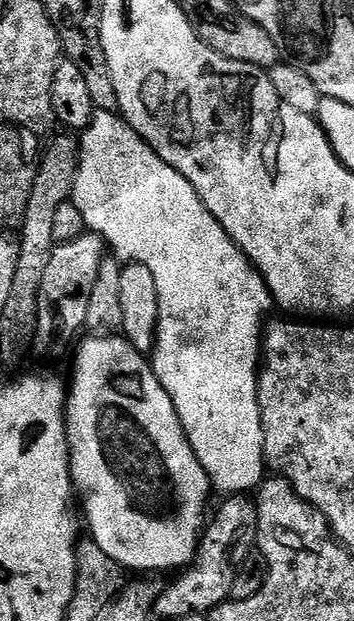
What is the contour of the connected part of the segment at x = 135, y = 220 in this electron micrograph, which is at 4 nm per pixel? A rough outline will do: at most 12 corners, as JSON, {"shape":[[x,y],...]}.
{"shape":[[99,111],[71,201],[157,283],[149,360],[223,495],[265,480],[271,292]]}

